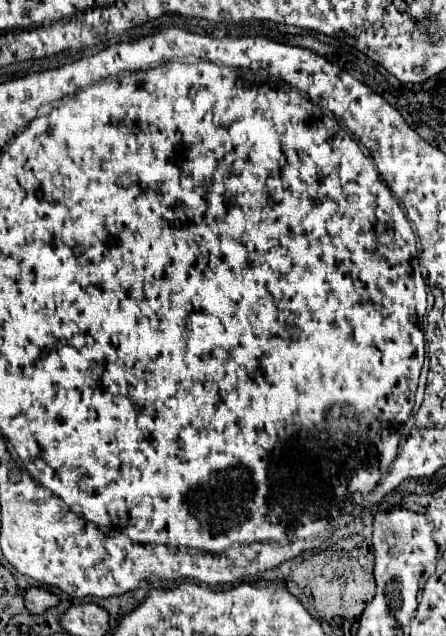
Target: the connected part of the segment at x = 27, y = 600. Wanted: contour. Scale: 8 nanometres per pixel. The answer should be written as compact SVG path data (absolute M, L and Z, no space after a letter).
M30 587L24 595L24 605L30 613L44 613L46 609L50 607L56 607L58 605L58 597L46 589L40 589L40 587Z

